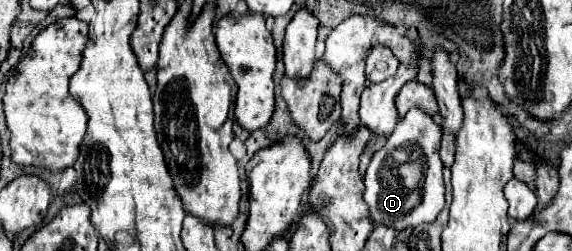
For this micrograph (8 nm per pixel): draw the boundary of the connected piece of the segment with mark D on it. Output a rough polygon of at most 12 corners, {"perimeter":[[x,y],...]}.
{"perimeter":[[415,109],[373,153],[365,203],[399,233],[445,207],[439,131]]}

